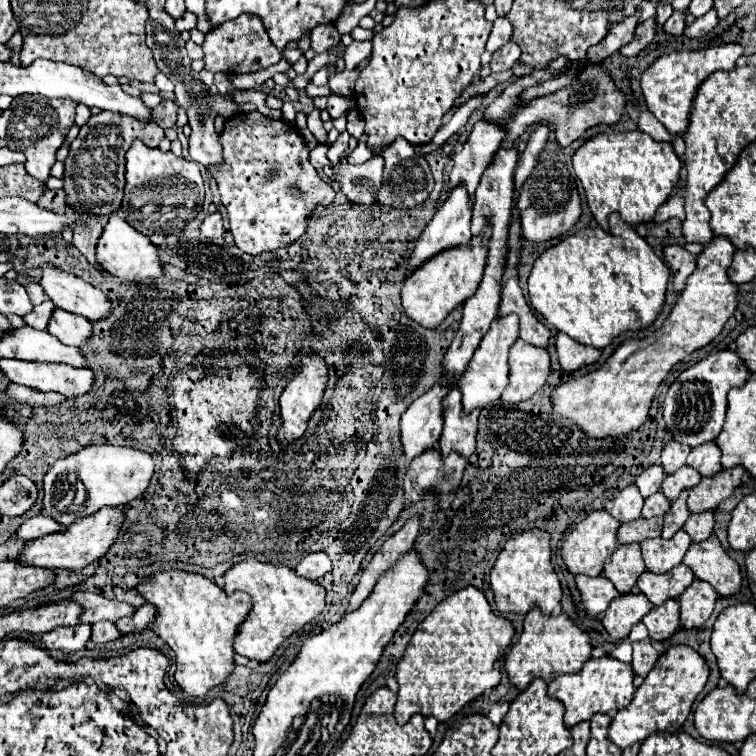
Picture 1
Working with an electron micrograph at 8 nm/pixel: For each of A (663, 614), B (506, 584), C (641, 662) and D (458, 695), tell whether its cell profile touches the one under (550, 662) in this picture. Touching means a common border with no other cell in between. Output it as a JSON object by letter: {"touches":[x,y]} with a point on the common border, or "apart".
{"A":"apart","B":{"touches":[539,609]},"C":"apart","D":{"touches":[505,657]}}

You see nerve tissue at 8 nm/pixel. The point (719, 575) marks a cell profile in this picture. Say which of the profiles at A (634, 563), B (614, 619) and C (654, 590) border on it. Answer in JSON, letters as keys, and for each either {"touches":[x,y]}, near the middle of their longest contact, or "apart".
{"A":"apart","B":"apart","C":{"touches":[689,569]}}

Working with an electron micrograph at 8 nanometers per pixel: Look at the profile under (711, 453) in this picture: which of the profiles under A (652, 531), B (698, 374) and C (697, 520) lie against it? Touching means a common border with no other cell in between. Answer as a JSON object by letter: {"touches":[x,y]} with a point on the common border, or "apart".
{"A":"apart","B":{"touches":[703,442]},"C":"apart"}

